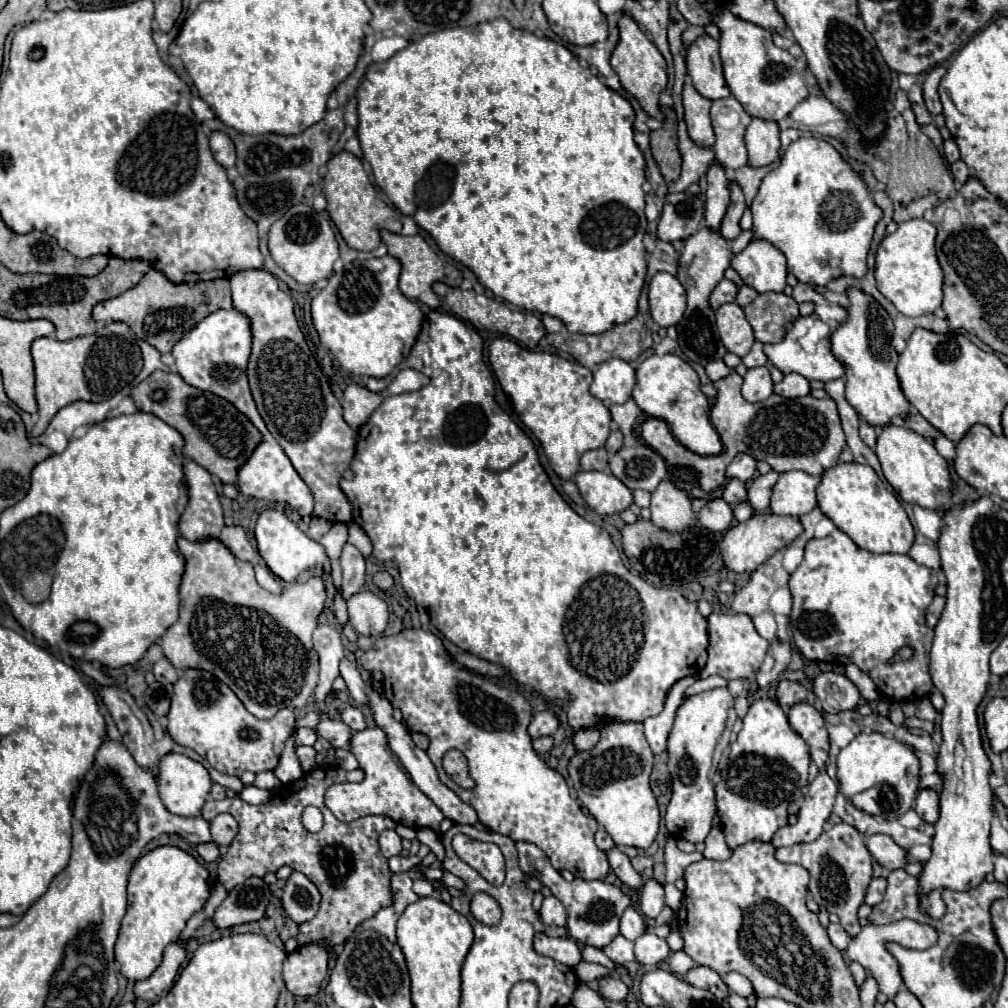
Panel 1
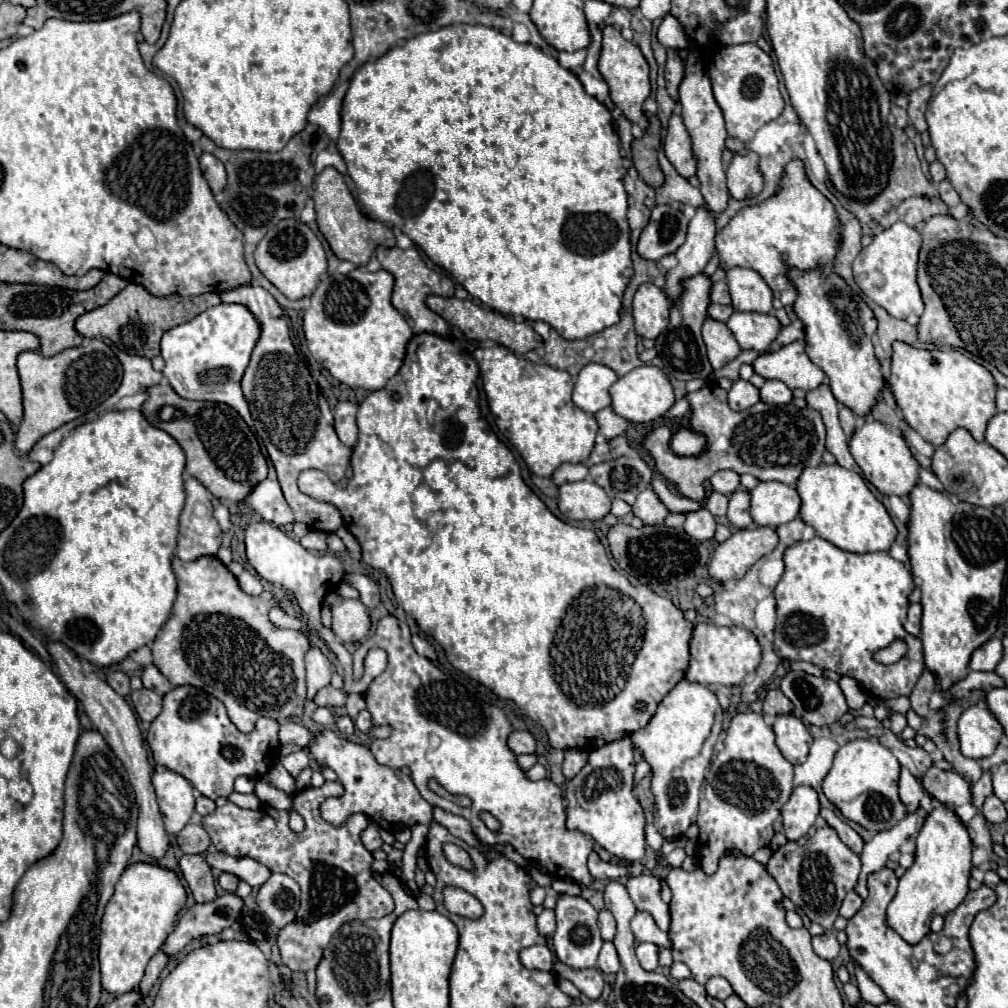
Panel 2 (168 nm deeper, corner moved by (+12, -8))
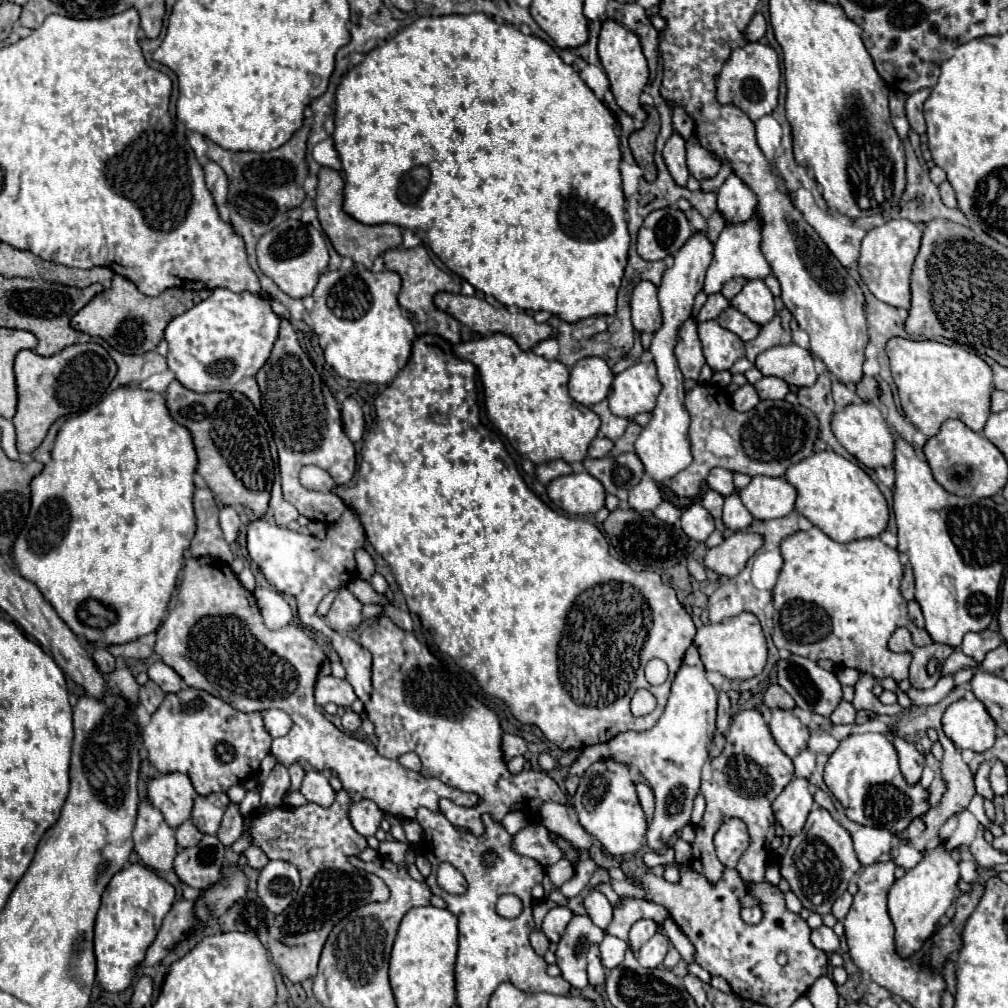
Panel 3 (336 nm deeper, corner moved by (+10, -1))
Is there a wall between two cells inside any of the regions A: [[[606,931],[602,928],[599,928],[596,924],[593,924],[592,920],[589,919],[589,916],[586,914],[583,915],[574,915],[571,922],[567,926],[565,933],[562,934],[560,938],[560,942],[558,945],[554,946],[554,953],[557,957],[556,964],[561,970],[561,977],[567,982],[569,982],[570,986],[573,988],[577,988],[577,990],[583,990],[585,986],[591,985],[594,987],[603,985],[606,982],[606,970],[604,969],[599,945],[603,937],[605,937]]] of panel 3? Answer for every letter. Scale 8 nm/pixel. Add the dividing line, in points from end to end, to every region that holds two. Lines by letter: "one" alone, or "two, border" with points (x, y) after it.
A: two, border (597, 944), (595, 942), (591, 943), (585, 956), (587, 981), (589, 983)

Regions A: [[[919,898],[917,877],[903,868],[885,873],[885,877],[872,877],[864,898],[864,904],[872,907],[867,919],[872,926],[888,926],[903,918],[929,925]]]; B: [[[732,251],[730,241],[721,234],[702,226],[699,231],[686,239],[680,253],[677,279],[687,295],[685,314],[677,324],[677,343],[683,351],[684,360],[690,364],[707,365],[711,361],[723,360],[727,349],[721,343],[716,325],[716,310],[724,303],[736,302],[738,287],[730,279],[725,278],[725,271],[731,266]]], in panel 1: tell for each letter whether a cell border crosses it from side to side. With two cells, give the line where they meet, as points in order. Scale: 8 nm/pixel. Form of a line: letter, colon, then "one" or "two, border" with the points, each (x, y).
A: two, border (885, 877), (886, 886), (882, 898), (872, 907)
B: two, border (724, 278), (714, 287), (709, 295), (709, 304), (714, 311)

